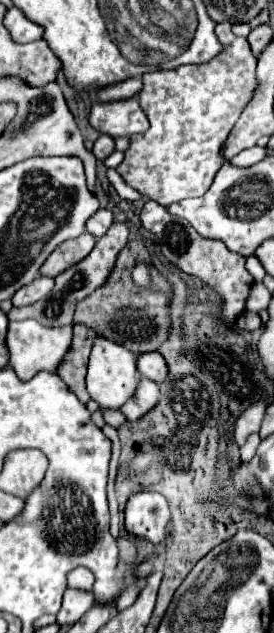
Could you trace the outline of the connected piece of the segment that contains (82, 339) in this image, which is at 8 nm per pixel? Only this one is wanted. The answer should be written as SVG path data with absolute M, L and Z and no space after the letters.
M74 326L74 338L70 344L70 350L64 354L60 366L58 366L58 376L66 382L66 386L76 394L80 402L88 402L90 396L86 392L84 376L86 376L86 362L90 354L90 338L94 340L94 332L86 326Z

